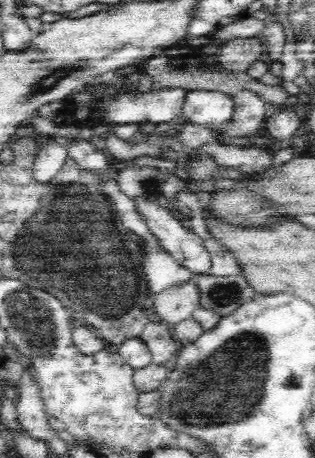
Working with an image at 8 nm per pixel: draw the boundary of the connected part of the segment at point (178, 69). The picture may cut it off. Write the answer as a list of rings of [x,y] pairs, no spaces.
[[[209,37],[208,43],[202,47],[190,49],[182,57],[171,57],[164,52],[156,55],[143,62],[141,67],[152,78],[153,86],[157,90],[163,89],[182,89],[184,91],[221,91],[233,96],[239,91],[253,91],[264,100],[271,109],[283,108],[286,98],[289,96],[288,91],[281,85],[264,85],[260,80],[253,79],[246,72],[228,72],[221,68],[217,61],[217,53],[226,41],[220,41]]]

